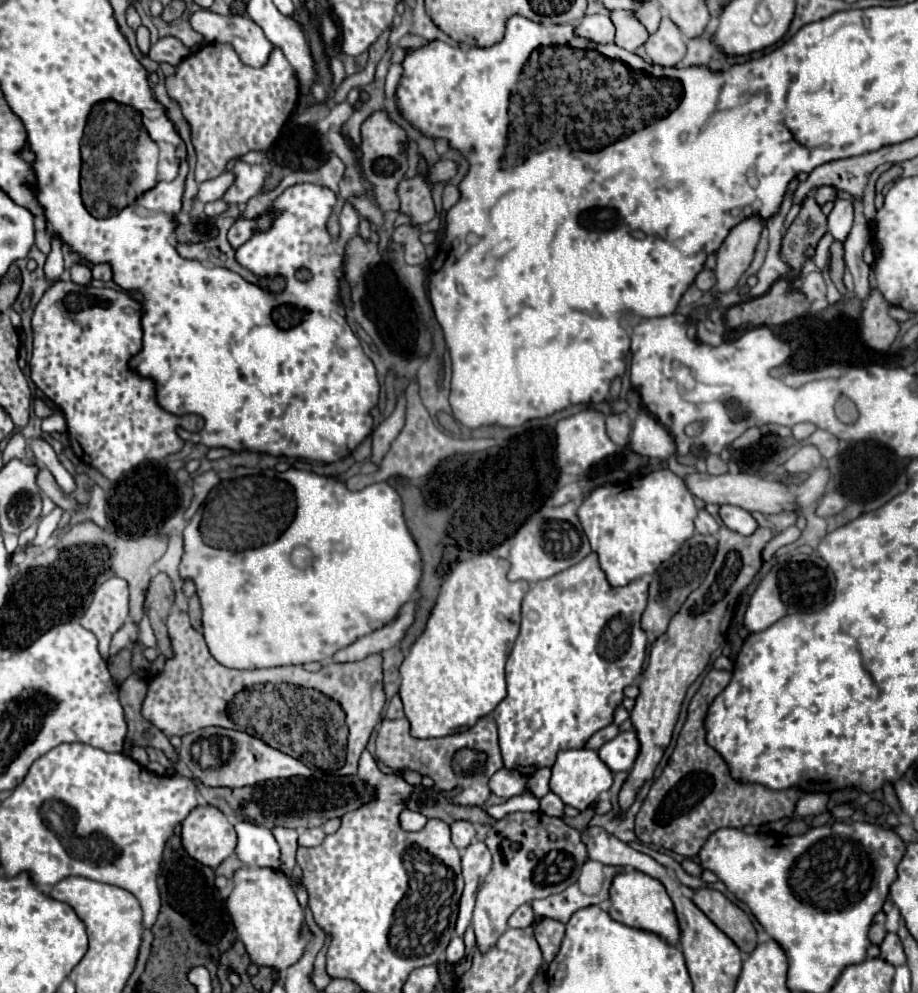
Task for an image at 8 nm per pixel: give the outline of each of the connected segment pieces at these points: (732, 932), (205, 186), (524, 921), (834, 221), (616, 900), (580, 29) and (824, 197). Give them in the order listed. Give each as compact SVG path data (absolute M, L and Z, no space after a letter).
M712 888L694 890L692 902L746 954L756 948L756 930L744 910Z
M224 172L212 180L206 180L200 184L200 190L198 190L198 200L202 204L206 202L214 202L218 198L222 198L222 194L228 190L228 186L234 182L234 174L232 172Z
M524 904L524 906L520 906L520 908L510 916L508 926L510 926L510 928L526 928L526 926L530 926L532 922L534 922L534 912L532 912L530 904Z
M836 200L834 210L828 216L828 232L838 242L846 242L854 222L854 208L850 200Z
M626 870L626 872L618 872L610 884L610 910L608 914L616 920L622 922L626 926L632 928L640 928L640 930L648 930L654 934L660 934L666 942L670 944L678 944L680 938L680 930L678 930L678 922L676 922L676 914L674 914L674 906L672 900L664 888L664 884L644 872L638 870Z
M594 14L594 16L584 16L584 20L576 26L576 34L600 44L608 44L614 40L614 24L610 16L606 14Z
M820 186L818 192L816 192L816 202L822 206L822 204L826 204L830 200L836 200L836 194L838 194L836 188L832 188L832 186Z

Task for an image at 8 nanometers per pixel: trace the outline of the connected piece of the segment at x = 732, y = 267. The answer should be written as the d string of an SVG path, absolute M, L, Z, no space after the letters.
M752 216L738 226L732 228L728 238L718 250L718 264L716 264L716 290L720 294L730 292L740 276L746 272L754 258L754 248L758 244L762 232L762 220L758 216Z

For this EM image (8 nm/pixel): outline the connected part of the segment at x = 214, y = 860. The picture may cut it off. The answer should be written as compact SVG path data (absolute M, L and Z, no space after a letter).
M196 806L182 824L182 844L194 860L216 868L236 848L234 824L220 808Z

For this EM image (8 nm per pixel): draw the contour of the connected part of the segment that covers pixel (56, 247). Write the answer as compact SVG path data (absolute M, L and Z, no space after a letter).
M54 238L54 240L52 240L52 252L48 254L46 264L44 264L44 274L46 274L46 280L56 282L56 280L60 280L62 272L64 272L64 262L62 262L62 240Z

